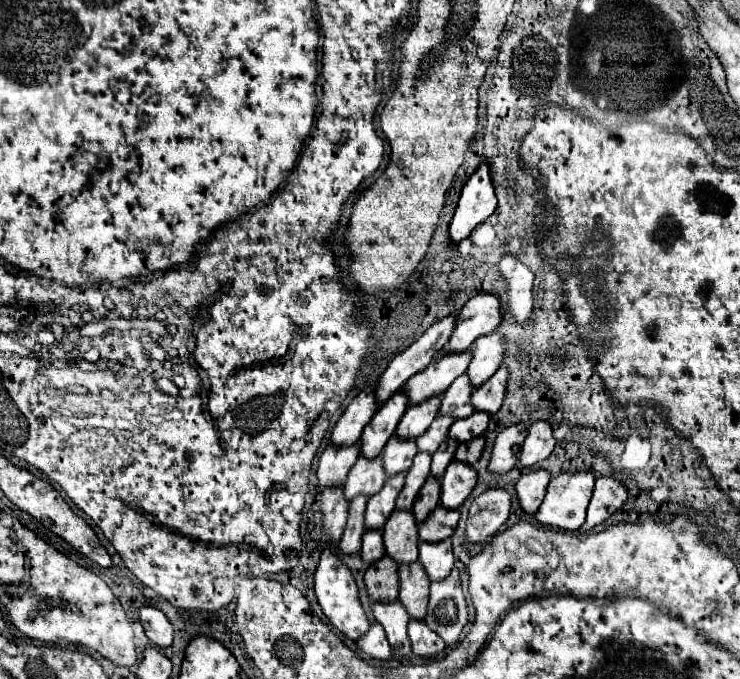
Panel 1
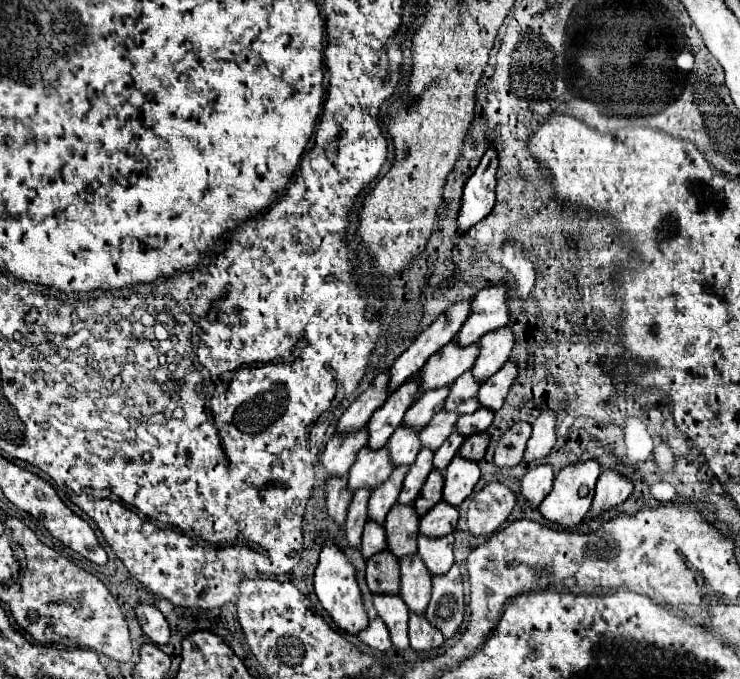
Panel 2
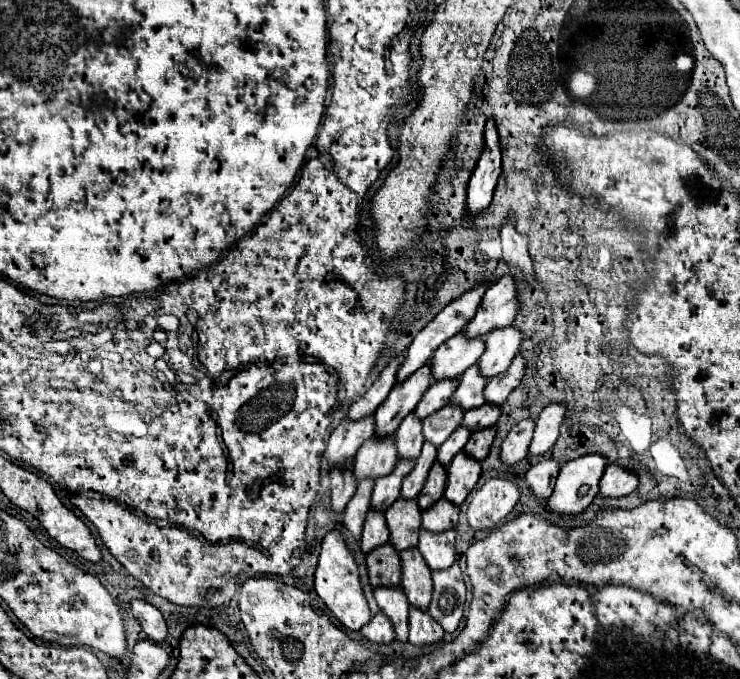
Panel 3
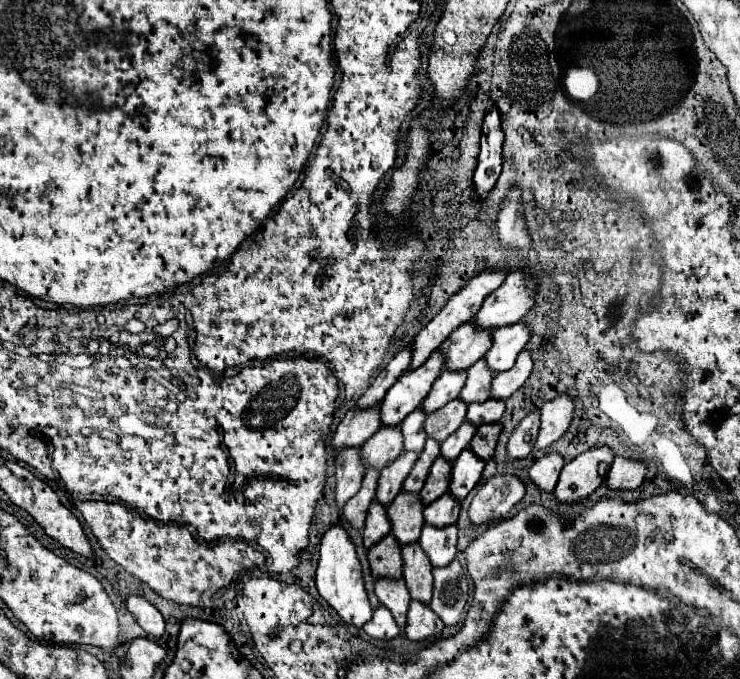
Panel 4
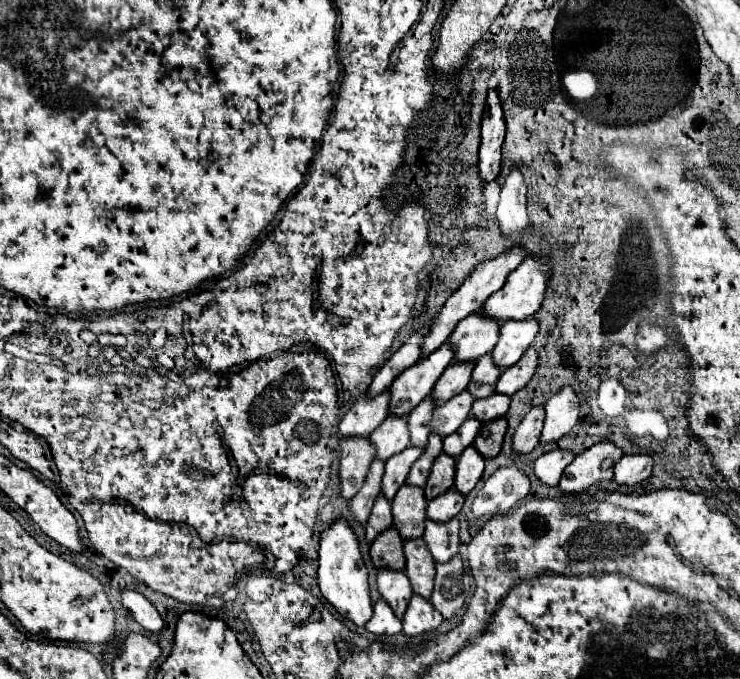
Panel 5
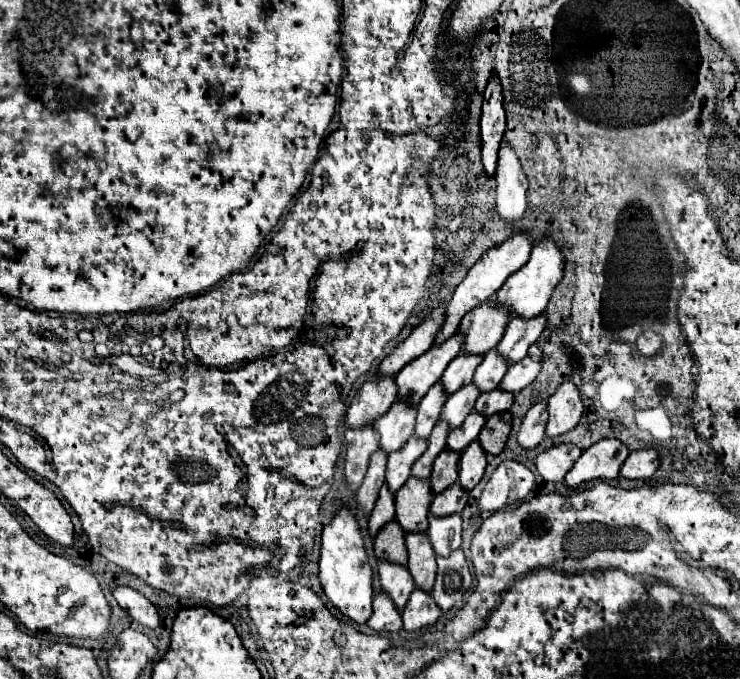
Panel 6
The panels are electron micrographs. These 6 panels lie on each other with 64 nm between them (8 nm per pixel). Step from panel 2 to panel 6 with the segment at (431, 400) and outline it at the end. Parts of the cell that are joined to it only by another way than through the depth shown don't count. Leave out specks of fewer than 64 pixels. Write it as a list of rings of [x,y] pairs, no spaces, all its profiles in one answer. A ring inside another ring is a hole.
[[[456,356],[448,368],[444,370],[442,378],[440,378],[440,384],[444,388],[446,394],[454,394],[456,390],[460,390],[462,386],[466,386],[468,382],[472,382],[472,376],[474,376],[474,370],[476,366],[480,364],[482,356]]]

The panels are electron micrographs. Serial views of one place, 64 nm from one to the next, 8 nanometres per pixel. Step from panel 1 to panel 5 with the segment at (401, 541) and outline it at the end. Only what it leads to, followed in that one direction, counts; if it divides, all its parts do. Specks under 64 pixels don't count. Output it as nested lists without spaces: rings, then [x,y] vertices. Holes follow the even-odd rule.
[[[402,486],[392,500],[392,518],[402,540],[420,538],[426,520],[426,500],[422,488]]]

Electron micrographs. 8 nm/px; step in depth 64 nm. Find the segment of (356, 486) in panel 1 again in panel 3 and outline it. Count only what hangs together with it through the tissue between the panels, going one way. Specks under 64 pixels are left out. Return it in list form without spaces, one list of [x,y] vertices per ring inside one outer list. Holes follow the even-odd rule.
[[[392,436],[384,440],[384,444],[368,440],[356,452],[352,474],[358,482],[366,478],[380,478],[388,476],[396,464],[398,460],[396,460],[396,448],[392,448]]]

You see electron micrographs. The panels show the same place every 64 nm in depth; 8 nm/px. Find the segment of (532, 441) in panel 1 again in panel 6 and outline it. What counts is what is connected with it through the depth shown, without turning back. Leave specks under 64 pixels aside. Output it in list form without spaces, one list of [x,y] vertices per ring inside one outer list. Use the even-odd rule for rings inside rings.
[[[564,382],[548,400],[548,426],[546,426],[546,436],[562,436],[568,430],[572,430],[580,416],[582,416],[582,400],[580,392],[572,382]]]

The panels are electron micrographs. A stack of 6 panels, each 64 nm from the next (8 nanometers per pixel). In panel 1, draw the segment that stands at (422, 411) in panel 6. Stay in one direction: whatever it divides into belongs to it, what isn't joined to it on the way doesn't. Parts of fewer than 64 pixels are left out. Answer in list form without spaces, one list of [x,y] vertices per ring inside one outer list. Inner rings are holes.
[[[392,436],[382,450],[384,472],[388,476],[396,476],[400,472],[406,474],[410,470],[416,454],[418,454],[418,450],[416,450],[414,440],[398,440],[398,436]]]

